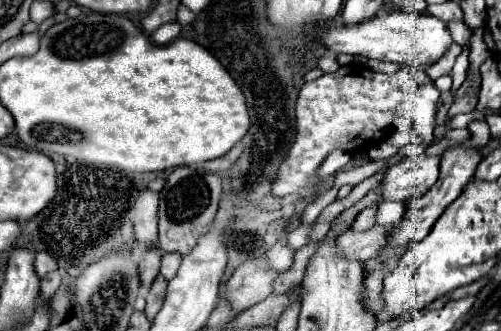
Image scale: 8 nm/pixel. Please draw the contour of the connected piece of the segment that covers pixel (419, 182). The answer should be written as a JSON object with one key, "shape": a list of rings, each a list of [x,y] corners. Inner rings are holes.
{"shape":[[[407,157],[387,171],[383,185],[377,189],[379,201],[373,205],[383,201],[407,201],[425,195],[427,189],[437,181],[437,175],[439,157]]]}

